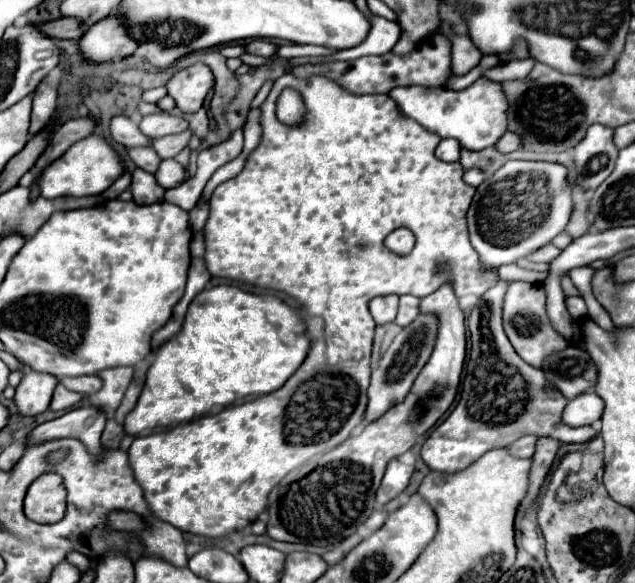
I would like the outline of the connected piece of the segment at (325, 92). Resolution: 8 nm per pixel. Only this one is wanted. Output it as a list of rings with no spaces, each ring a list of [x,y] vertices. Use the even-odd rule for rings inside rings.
[[[285,72],[281,78],[275,80],[271,94],[267,96],[267,100],[261,106],[261,126],[263,126],[263,140],[259,144],[259,148],[249,156],[245,170],[219,184],[211,196],[211,214],[209,220],[205,224],[205,242],[207,242],[207,250],[205,250],[205,264],[207,270],[211,272],[211,276],[223,276],[223,278],[233,278],[233,280],[243,280],[243,282],[251,282],[263,288],[273,288],[273,290],[281,290],[287,292],[289,296],[293,296],[295,300],[301,302],[301,306],[305,310],[317,310],[317,294],[335,294],[331,298],[337,300],[327,300],[331,302],[331,306],[321,306],[327,310],[341,310],[341,312],[323,312],[319,316],[319,312],[313,312],[313,320],[307,322],[307,336],[311,338],[311,350],[305,358],[305,362],[299,366],[299,370],[277,390],[271,394],[265,394],[253,402],[245,402],[239,406],[229,406],[223,408],[217,414],[209,414],[209,416],[201,416],[193,422],[187,424],[179,424],[167,432],[157,432],[157,434],[149,434],[149,436],[137,436],[129,448],[129,464],[133,468],[135,480],[139,482],[139,486],[145,492],[145,500],[151,508],[151,512],[155,512],[157,518],[161,518],[163,522],[173,524],[175,528],[183,530],[183,532],[191,532],[191,534],[199,534],[199,536],[207,536],[207,538],[221,538],[229,532],[237,532],[243,530],[245,526],[253,524],[257,520],[257,516],[261,512],[267,510],[267,496],[269,492],[295,468],[299,468],[303,462],[307,462],[309,458],[313,458],[319,452],[329,452],[331,448],[339,446],[343,440],[349,438],[351,430],[361,424],[363,414],[365,414],[365,406],[367,406],[367,388],[369,388],[369,360],[371,360],[371,344],[373,344],[373,334],[375,334],[375,320],[369,314],[369,300],[377,294],[413,294],[413,296],[427,296],[431,292],[435,292],[441,284],[445,282],[453,282],[455,294],[461,298],[465,294],[483,294],[485,290],[489,290],[495,282],[497,282],[497,270],[493,268],[491,272],[483,272],[483,264],[479,264],[479,256],[475,252],[475,248],[469,244],[469,232],[467,232],[467,220],[465,214],[469,210],[471,198],[475,194],[475,188],[467,186],[463,182],[463,166],[459,162],[443,162],[435,158],[435,148],[441,142],[439,136],[435,136],[433,132],[427,132],[425,128],[421,128],[421,124],[417,124],[415,120],[409,120],[409,116],[403,114],[403,110],[395,104],[395,100],[391,100],[389,94],[353,94],[353,92],[345,92],[343,86],[339,86],[335,80],[327,78],[327,76],[309,76],[309,80],[299,80],[293,72]],[[283,88],[295,88],[303,94],[305,98],[305,106],[307,106],[307,120],[301,126],[285,126],[277,120],[275,116],[275,104],[277,98],[281,94]],[[395,228],[409,228],[417,242],[415,248],[409,256],[397,256],[395,252],[391,252],[383,240],[395,230]]]

